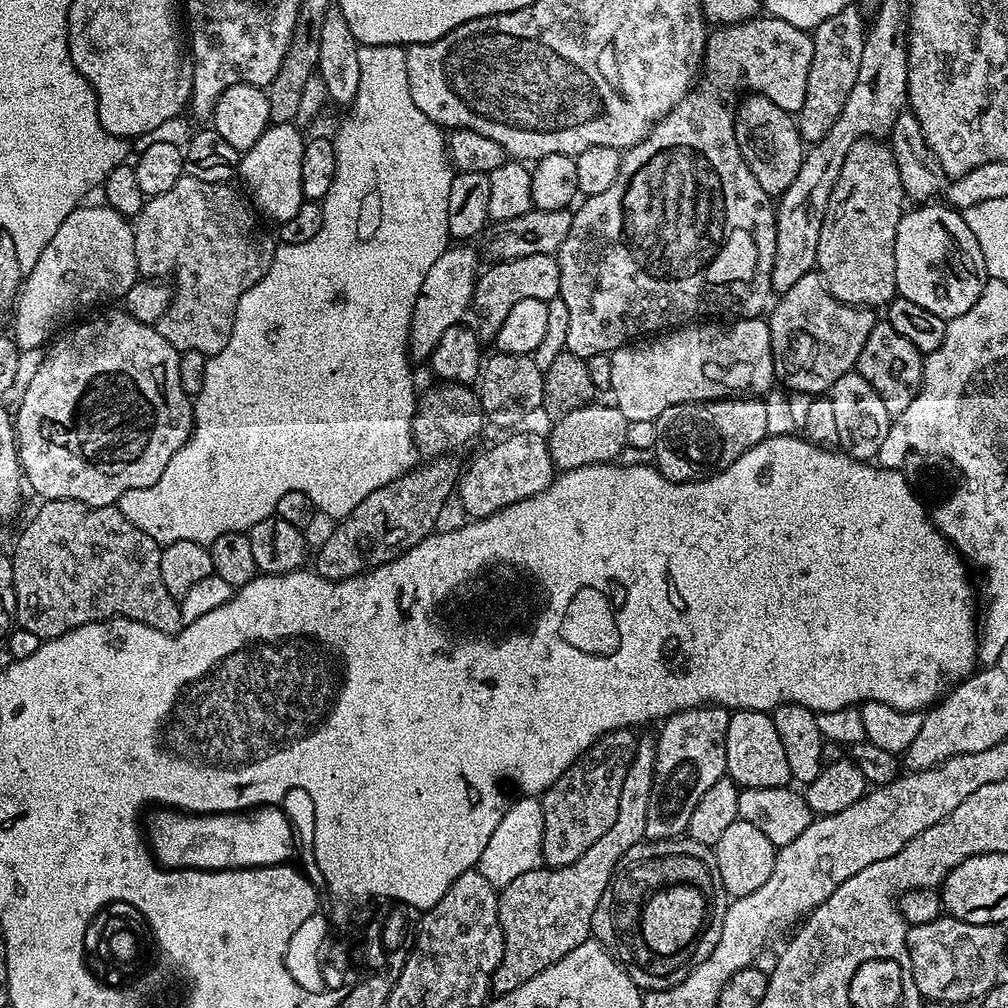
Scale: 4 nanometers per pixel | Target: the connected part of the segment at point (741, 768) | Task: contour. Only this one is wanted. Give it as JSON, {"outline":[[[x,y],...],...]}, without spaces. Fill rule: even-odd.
{"outline":[[[736,710],[729,715],[726,726],[726,766],[726,775],[741,789],[789,787],[792,775],[786,762],[786,746],[782,746],[782,738],[778,738],[778,730],[769,713]]]}

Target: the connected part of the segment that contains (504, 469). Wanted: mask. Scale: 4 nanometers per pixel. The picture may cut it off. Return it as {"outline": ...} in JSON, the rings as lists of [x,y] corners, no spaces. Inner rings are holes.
{"outline":[[[516,430],[505,440],[488,448],[472,465],[463,469],[458,480],[460,504],[472,518],[489,516],[514,502],[522,502],[549,488],[554,479],[554,465],[550,458],[547,439],[536,432]]]}

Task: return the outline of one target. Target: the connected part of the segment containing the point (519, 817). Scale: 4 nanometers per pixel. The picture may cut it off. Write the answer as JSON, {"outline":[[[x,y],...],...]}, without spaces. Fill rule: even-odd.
{"outline":[[[520,798],[506,810],[502,822],[498,822],[498,830],[490,834],[490,842],[486,842],[486,850],[482,850],[478,870],[486,882],[496,889],[502,890],[514,878],[527,874],[529,870],[544,864],[542,854],[542,830],[544,829],[544,805],[536,798]]]}

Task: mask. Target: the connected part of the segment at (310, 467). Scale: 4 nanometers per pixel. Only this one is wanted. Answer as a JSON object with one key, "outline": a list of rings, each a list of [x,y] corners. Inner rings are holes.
{"outline":[[[366,44],[358,47],[358,94],[350,105],[352,113],[341,122],[332,140],[336,173],[322,201],[322,230],[318,230],[310,242],[280,244],[277,247],[270,270],[266,270],[264,277],[250,286],[250,290],[246,290],[238,302],[230,342],[226,342],[218,354],[208,357],[206,382],[202,382],[202,390],[194,398],[192,437],[182,446],[182,450],[178,450],[178,454],[174,454],[174,458],[170,458],[166,470],[162,470],[162,478],[158,478],[154,486],[126,490],[118,501],[120,512],[126,514],[126,518],[130,518],[130,522],[142,530],[142,534],[150,534],[150,538],[162,546],[183,540],[210,546],[227,532],[247,533],[258,522],[269,519],[275,513],[278,501],[291,492],[306,494],[317,510],[323,515],[325,512],[333,516],[333,521],[339,522],[350,514],[350,510],[354,510],[354,506],[358,506],[358,502],[362,502],[362,498],[366,498],[366,494],[374,494],[374,490],[417,467],[418,453],[412,437],[412,419],[416,413],[418,391],[416,380],[412,377],[414,364],[408,355],[410,318],[414,314],[414,302],[418,302],[418,290],[422,290],[422,282],[430,266],[434,266],[435,260],[442,258],[450,246],[447,207],[454,169],[448,159],[445,133],[421,116],[418,106],[414,106],[414,98],[410,98],[404,54],[405,49],[398,44]]]}

